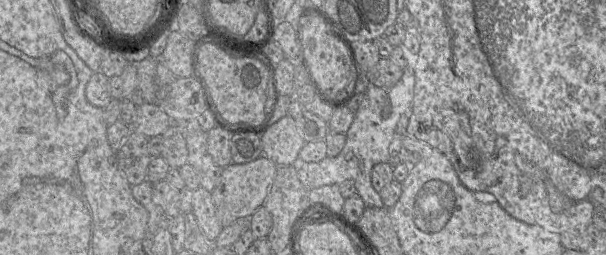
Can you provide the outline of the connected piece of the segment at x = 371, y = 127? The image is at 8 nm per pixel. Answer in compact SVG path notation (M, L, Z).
M405 69L403 71L404 71L404 73L403 73L403 76L401 77L401 79L394 86L392 86L390 88L376 87L376 86L369 84L366 91L362 94L362 100L361 100L358 108L355 111L354 120L353 120L350 128L348 129L348 131L345 133L345 135L346 135L345 145L344 145L343 149L341 150L341 152L337 156L334 156L334 157L327 156L318 162L299 162L298 165L285 165L285 166L295 166L296 168L301 168L304 171L306 171L306 173L308 174L308 178L309 178L309 188L319 188L319 187L327 186L327 185L338 185L339 192L345 199L349 198L350 196L353 196L357 193L363 199L366 206L384 207L383 202L379 196L379 193L372 186L371 171L372 171L372 168L376 164L382 163L382 162L389 162L389 154L390 154L389 147L390 147L393 139L396 136L397 123L403 114L410 111L411 106L412 106L413 97L414 97L414 87L415 87L414 73L413 73L412 69Z

